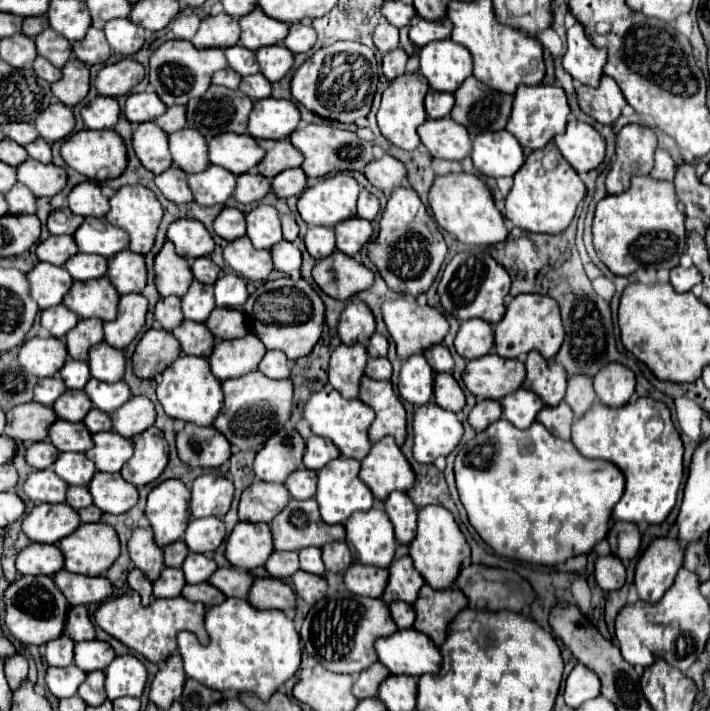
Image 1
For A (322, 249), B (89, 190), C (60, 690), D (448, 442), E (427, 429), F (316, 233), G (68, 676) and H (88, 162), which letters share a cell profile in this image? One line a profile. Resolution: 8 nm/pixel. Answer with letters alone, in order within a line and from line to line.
A F
B
C G
D E
H

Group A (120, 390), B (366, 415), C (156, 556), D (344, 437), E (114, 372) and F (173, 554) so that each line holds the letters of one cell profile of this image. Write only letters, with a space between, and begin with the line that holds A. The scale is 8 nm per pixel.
A
B D
C
E
F

